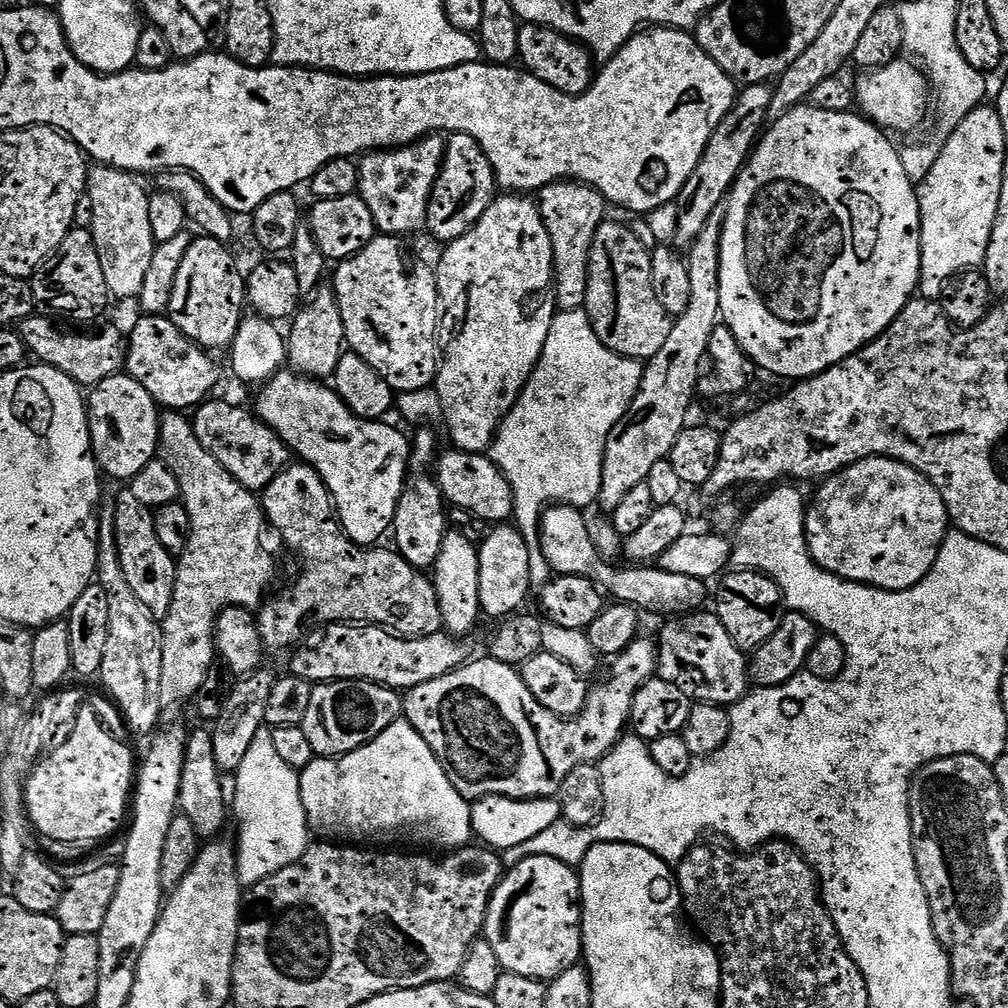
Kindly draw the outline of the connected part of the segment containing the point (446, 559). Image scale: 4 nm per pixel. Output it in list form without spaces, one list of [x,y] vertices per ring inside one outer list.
[[[445,531],[442,538],[442,550],[438,550],[438,558],[430,572],[432,585],[436,587],[438,610],[442,616],[442,625],[453,637],[464,638],[464,635],[476,624],[476,619],[481,619],[480,607],[480,554],[475,543],[471,544],[463,531]]]

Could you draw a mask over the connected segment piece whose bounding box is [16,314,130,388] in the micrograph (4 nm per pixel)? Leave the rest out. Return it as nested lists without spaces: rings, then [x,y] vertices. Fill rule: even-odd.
[[[33,314],[21,320],[16,326],[23,338],[25,349],[44,364],[62,370],[82,388],[93,388],[106,378],[119,375],[125,371],[128,361],[130,338],[116,326],[106,327],[100,336],[78,336],[58,330],[49,317]]]

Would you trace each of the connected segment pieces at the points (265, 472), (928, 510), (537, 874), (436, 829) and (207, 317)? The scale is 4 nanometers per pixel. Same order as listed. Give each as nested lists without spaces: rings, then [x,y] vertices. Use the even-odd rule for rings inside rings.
[[[209,399],[199,405],[191,417],[192,429],[198,442],[202,442],[202,446],[210,450],[210,454],[214,454],[218,462],[222,462],[222,466],[239,484],[253,490],[267,489],[275,482],[276,475],[283,472],[290,463],[288,445],[259,415],[251,411],[248,413],[236,404],[216,399]]]
[[[869,456],[866,460],[849,463],[847,468],[827,477],[819,486],[821,488],[816,492],[816,505],[813,508],[811,505],[807,509],[804,525],[804,535],[808,540],[808,552],[819,568],[841,576],[844,580],[853,580],[855,584],[870,584],[874,588],[884,588],[888,592],[901,592],[922,582],[922,578],[931,570],[938,558],[944,537],[949,535],[950,521],[946,506],[942,502],[942,494],[938,494],[938,490],[921,472],[915,472],[910,466],[900,464],[897,460],[890,460],[887,456]]]
[[[531,856],[511,865],[488,899],[482,936],[487,940],[490,950],[494,950],[505,972],[551,982],[558,974],[562,974],[562,970],[577,964],[582,956],[582,909],[577,869],[549,856]]]
[[[404,718],[395,720],[369,744],[345,756],[313,759],[300,772],[300,793],[309,829],[313,833],[321,832],[324,835],[321,837],[332,842],[351,842],[356,846],[396,846],[399,840],[409,840],[412,844],[459,850],[474,836],[471,803],[452,785],[446,770],[440,765],[440,759],[430,746],[426,746],[426,738],[422,738],[422,734],[418,734],[418,730],[414,730],[414,726]]]
[[[205,234],[193,239],[178,267],[167,310],[174,326],[205,350],[227,349],[246,312],[246,276],[243,271],[240,273],[240,264],[228,246],[225,241]]]

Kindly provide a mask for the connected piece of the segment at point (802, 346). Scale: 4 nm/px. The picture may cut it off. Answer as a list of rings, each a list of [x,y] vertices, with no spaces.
[[[797,106],[771,121],[770,127],[745,159],[726,197],[728,213],[720,239],[720,315],[755,367],[757,364],[776,376],[785,376],[788,382],[803,382],[841,364],[848,356],[871,344],[896,321],[900,311],[917,295],[920,283],[917,185],[906,174],[901,153],[896,153],[895,146],[887,138],[871,120],[855,111],[831,112],[811,106]]]

